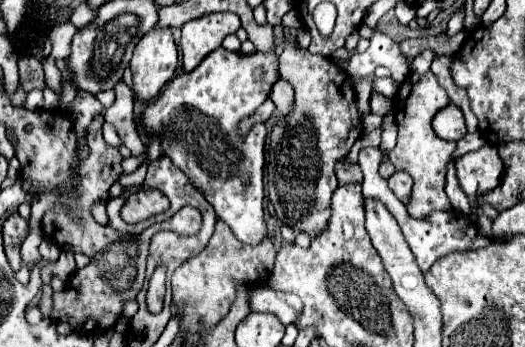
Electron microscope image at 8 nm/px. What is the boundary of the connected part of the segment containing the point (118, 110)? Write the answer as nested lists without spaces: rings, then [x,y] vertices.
[[[122,80],[114,86],[114,92],[116,92],[116,100],[110,108],[104,110],[104,118],[122,136],[124,146],[132,150],[132,156],[138,156],[144,152],[144,144],[136,132],[136,124],[132,116],[132,92]]]

